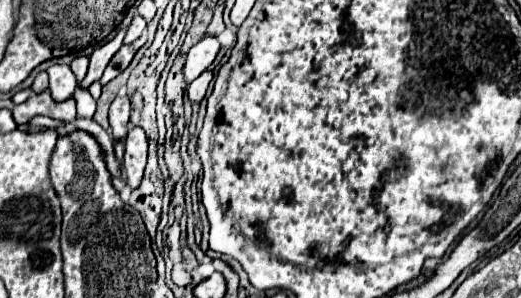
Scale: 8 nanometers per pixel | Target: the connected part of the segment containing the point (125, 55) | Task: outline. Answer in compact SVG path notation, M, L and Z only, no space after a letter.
M141 35L137 41L133 41L133 43L129 43L129 45L123 45L123 47L115 53L115 57L109 61L109 65L107 65L105 73L103 73L103 77L99 79L101 85L107 85L113 77L117 77L117 75L131 63L133 55L137 53L137 49L139 49L145 41L147 41L147 35Z

